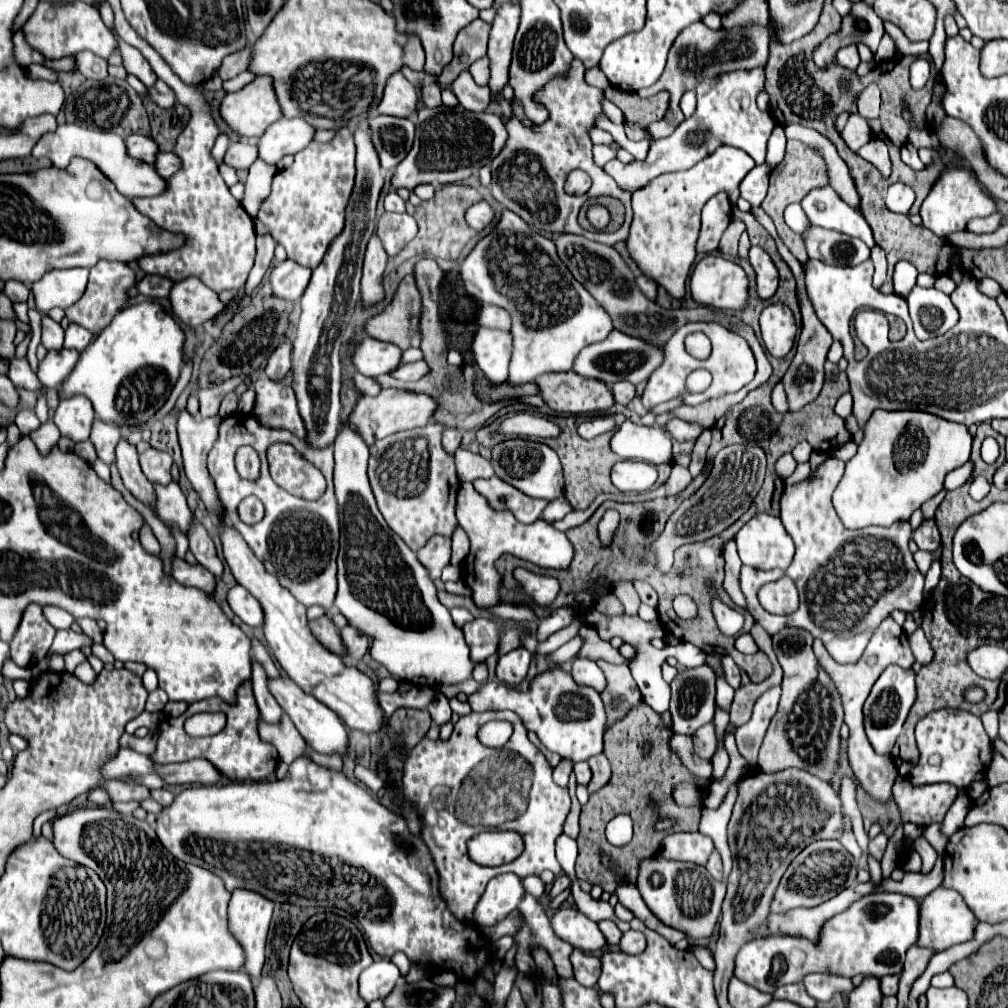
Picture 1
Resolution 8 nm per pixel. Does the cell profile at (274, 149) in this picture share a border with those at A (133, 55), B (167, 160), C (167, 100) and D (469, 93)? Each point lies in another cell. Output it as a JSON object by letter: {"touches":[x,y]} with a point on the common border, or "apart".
{"A":"apart","B":"apart","C":"apart","D":"apart"}

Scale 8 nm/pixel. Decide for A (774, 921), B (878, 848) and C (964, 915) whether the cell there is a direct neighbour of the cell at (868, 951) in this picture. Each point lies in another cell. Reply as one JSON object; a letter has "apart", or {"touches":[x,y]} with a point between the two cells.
{"A":{"touches":[806,936]},"B":"apart","C":{"touches":[918,923]}}

